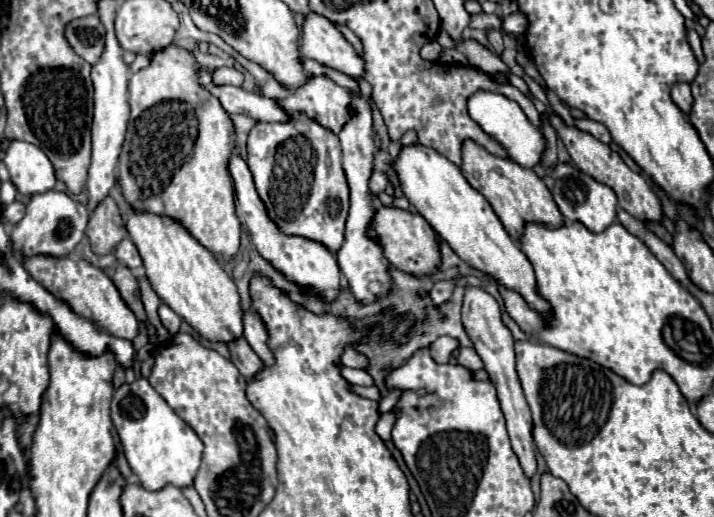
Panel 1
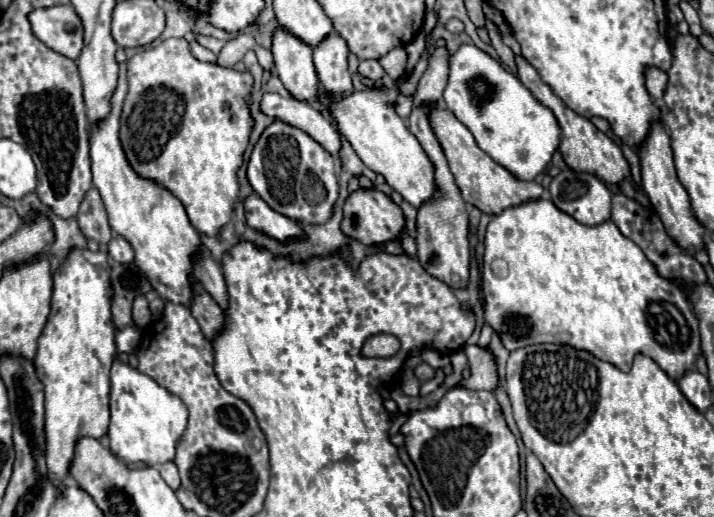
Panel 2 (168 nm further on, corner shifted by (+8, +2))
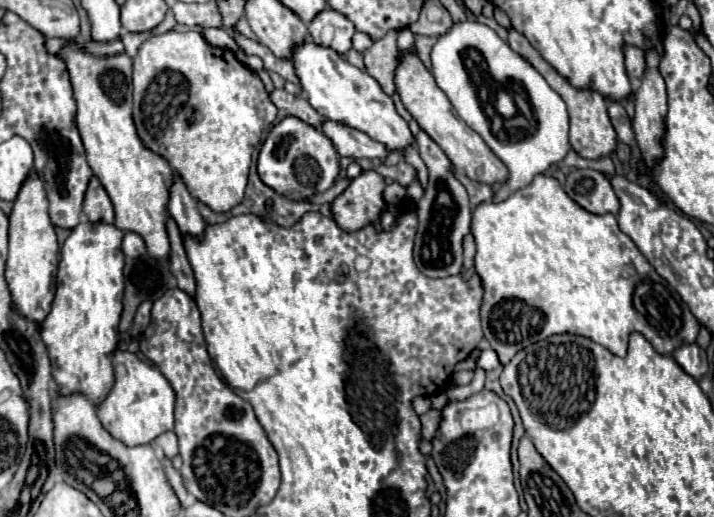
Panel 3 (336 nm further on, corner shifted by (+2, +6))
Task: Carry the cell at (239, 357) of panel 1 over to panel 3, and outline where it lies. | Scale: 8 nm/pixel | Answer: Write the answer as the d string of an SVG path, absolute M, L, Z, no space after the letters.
M172 218L168 220L168 236L170 236L170 246L172 246L172 258L168 260L168 266L178 280L178 288L194 298L196 296L194 272L190 268L190 262L188 262L188 256L186 256L186 250L184 250L182 234L180 234L180 230L178 230L178 226Z

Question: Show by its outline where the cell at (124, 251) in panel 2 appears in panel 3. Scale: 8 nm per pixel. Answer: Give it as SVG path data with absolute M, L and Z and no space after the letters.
M126 232L124 240L122 240L122 252L124 252L124 256L130 256L130 258L142 256L146 252L144 240L134 232Z

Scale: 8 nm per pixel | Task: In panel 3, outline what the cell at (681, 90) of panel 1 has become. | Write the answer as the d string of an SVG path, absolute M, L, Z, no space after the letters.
M626 46L624 56L626 56L626 70L628 70L628 76L632 80L632 86L638 88L638 84L642 80L642 72L646 72L646 54L640 48Z

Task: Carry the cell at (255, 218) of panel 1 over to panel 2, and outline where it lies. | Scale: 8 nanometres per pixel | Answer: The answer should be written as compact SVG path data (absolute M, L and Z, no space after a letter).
M252 194L246 198L244 202L246 208L246 220L248 226L262 230L264 234L276 238L276 240L286 240L290 236L302 236L302 228L288 216L278 214L276 210L272 210L260 196Z

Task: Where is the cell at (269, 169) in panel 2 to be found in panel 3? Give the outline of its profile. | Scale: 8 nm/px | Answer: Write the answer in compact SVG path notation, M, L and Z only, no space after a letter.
M288 116L282 122L278 122L264 140L258 156L258 174L260 180L278 194L294 202L304 202L334 186L340 174L340 164L336 148L328 136L324 136L314 126L302 122L300 118Z

